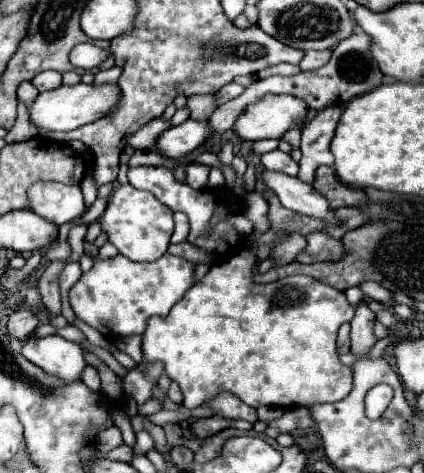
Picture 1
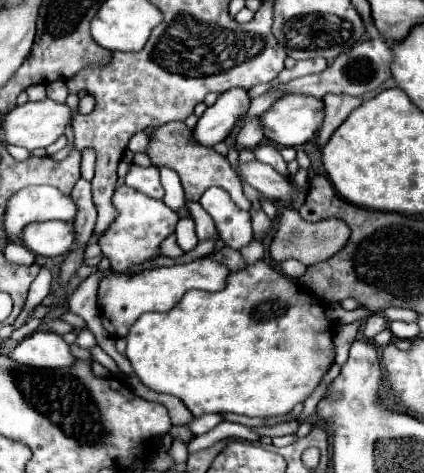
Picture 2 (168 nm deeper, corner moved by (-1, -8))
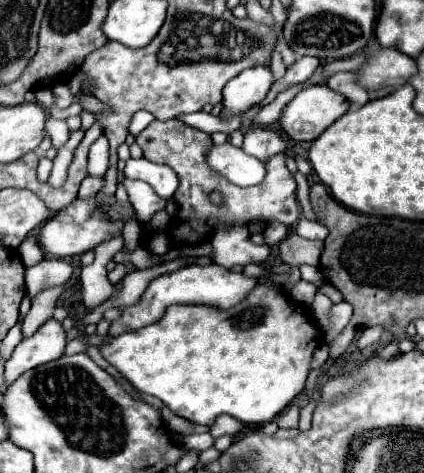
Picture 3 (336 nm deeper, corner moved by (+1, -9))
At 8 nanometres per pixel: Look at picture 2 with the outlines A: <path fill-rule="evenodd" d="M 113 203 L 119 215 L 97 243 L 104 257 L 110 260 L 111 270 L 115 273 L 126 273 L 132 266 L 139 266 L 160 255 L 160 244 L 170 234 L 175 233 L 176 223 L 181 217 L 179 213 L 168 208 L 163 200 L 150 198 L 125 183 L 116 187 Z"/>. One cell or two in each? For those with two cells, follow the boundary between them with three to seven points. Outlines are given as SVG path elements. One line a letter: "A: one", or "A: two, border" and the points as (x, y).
A: one

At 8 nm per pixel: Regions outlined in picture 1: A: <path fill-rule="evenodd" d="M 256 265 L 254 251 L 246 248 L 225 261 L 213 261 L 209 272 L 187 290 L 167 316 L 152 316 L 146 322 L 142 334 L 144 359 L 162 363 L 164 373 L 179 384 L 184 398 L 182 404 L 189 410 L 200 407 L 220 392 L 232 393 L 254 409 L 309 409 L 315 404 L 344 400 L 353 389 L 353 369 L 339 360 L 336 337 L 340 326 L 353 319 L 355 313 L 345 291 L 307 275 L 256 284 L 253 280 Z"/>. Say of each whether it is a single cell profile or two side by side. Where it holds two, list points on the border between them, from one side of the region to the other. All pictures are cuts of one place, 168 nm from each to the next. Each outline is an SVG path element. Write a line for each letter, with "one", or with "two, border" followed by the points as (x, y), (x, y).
A: one

